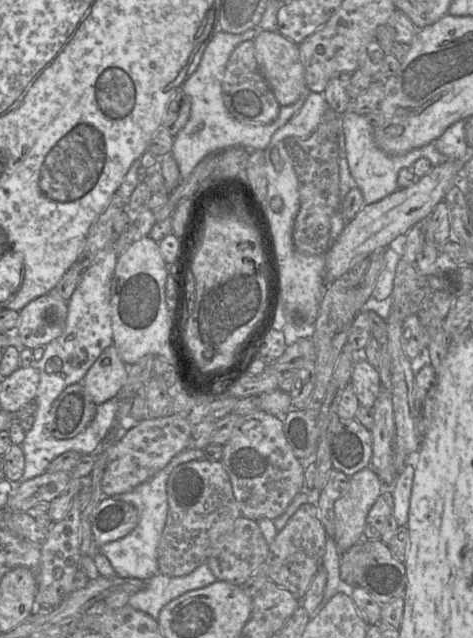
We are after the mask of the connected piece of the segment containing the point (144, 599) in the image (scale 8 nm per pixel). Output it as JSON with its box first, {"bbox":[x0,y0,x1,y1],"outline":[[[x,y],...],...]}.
{"bbox":[128,563,217,619],"outline":[[[203,563],[188,575],[169,577],[157,573],[145,582],[145,587],[130,595],[128,605],[158,619],[161,609],[186,592],[204,588],[217,581],[208,563]]]}

